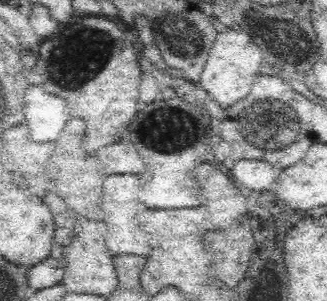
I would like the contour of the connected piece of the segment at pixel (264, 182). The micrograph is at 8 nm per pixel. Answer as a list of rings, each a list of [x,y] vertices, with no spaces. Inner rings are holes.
[[[237,160],[231,170],[237,187],[243,185],[251,191],[272,189],[279,174],[270,163],[259,160]]]

